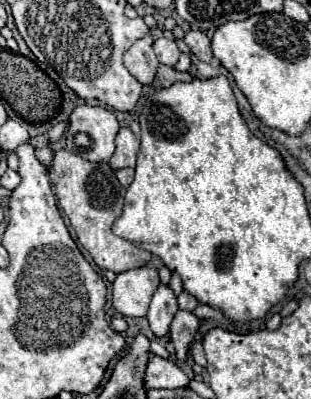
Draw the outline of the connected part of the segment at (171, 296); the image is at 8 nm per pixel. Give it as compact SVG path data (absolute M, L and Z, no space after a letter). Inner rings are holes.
M159 285L153 299L151 299L151 307L147 313L149 319L149 327L157 337L163 337L169 333L169 325L177 313L177 295L173 293L173 289L169 285Z

